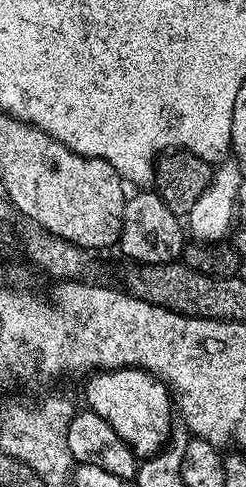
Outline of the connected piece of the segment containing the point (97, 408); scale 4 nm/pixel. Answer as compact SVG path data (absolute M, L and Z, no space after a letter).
M114 368L112 370L98 370L88 377L89 380L85 384L85 400L87 403L88 411L99 414L99 418L103 418L103 422L107 422L107 426L111 426L115 430L115 434L119 434L119 438L123 438L123 442L127 442L127 446L139 458L148 458L155 455L157 452L162 451L165 445L169 442L169 433L175 427L175 406L171 401L171 390L162 380L156 380L149 372L144 372L141 368Z

